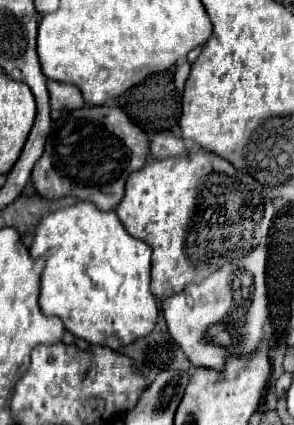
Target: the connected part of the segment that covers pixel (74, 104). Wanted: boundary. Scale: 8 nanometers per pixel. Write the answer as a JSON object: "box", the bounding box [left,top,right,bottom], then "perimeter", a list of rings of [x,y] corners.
{"box":[48,81,84,119],"perimeter":[[[48,81],[48,91],[50,91],[52,119],[58,119],[58,115],[62,115],[64,111],[72,111],[72,109],[82,109],[84,107],[84,99],[82,99],[80,89],[76,85]]]}

